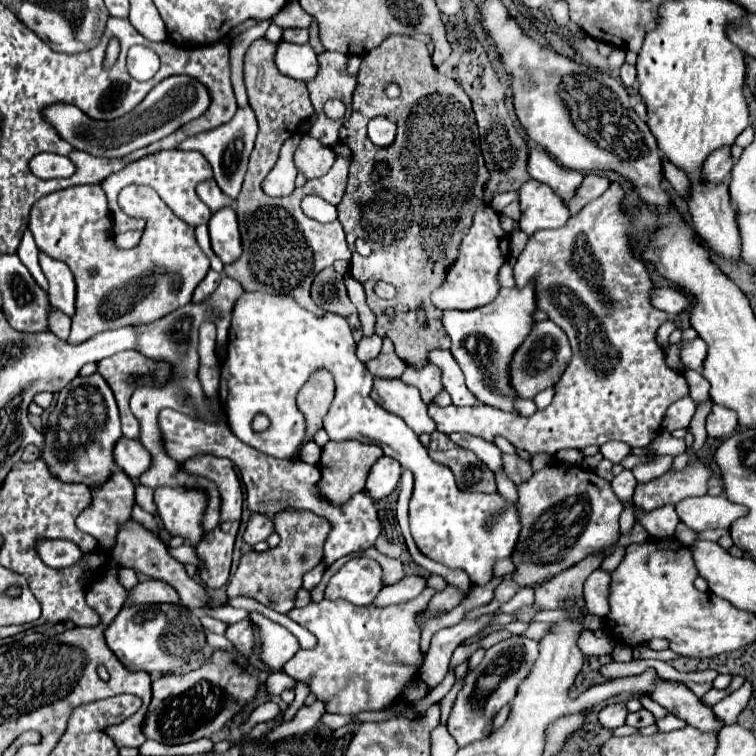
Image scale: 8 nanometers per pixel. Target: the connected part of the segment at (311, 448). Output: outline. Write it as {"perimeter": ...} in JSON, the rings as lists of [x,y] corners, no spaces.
{"perimeter":[[[314,441],[306,443],[306,445],[302,447],[300,459],[302,459],[304,463],[312,463],[312,465],[318,465],[318,461],[320,461],[320,447],[318,447]]]}

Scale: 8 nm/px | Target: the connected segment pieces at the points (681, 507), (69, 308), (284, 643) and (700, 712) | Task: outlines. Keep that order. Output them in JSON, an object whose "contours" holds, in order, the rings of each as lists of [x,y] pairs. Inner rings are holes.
{"contours":[[[[702,495],[686,497],[676,505],[676,513],[690,529],[729,528],[740,517],[746,515],[744,505],[736,505],[724,495]]],[[[40,253],[40,265],[42,271],[50,283],[48,295],[50,295],[50,303],[52,307],[60,309],[62,313],[66,313],[68,317],[74,315],[76,311],[76,285],[74,285],[74,275],[68,269],[66,263],[56,261],[44,253]]],[[[258,611],[248,613],[250,619],[256,623],[258,633],[260,633],[260,651],[262,651],[262,661],[270,669],[280,669],[284,663],[300,649],[298,639],[280,623],[264,617]]],[[[658,681],[648,695],[658,701],[668,713],[680,717],[682,721],[704,733],[718,733],[724,725],[716,719],[714,711],[706,707],[686,685],[674,681]]]]}

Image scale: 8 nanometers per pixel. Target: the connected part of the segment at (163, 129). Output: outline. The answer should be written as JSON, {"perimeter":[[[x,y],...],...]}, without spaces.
{"perimeter":[[[174,75],[160,81],[136,109],[132,109],[128,115],[114,121],[94,121],[88,115],[84,115],[78,107],[66,103],[50,105],[44,111],[44,115],[74,149],[86,151],[96,157],[124,157],[140,147],[146,147],[170,135],[170,131],[180,129],[188,121],[200,117],[208,109],[208,105],[210,105],[210,97],[202,83],[198,83],[188,75]]]}

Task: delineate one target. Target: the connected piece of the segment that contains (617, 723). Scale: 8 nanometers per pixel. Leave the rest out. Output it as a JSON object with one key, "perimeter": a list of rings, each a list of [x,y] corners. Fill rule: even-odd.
{"perimeter":[[[614,703],[614,705],[606,705],[600,713],[598,713],[598,721],[604,729],[616,729],[622,727],[626,721],[628,709],[626,703]]]}

